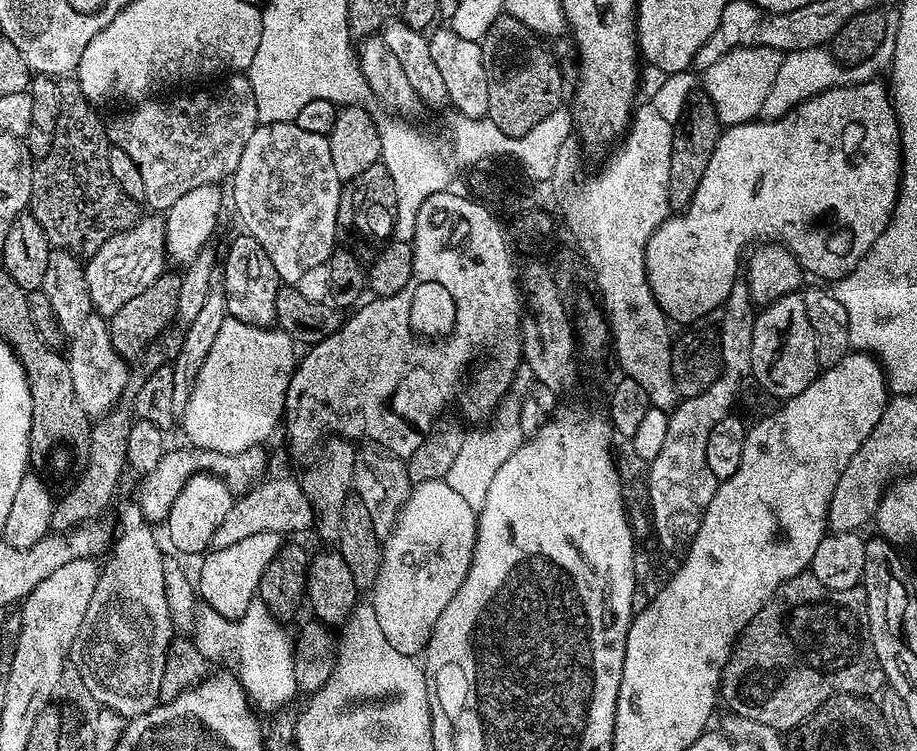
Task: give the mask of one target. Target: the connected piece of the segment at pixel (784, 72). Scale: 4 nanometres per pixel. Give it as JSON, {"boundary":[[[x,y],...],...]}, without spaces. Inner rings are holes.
{"boundary":[[[890,34],[869,60],[851,66],[841,64],[827,47],[787,53],[780,61],[778,75],[774,77],[770,91],[766,93],[766,102],[762,102],[759,119],[777,120],[785,116],[791,108],[796,108],[804,100],[817,96],[819,92],[825,92],[827,88],[839,88],[845,84],[865,84],[866,81],[879,77],[879,72],[887,73],[895,45],[896,37]]]}

